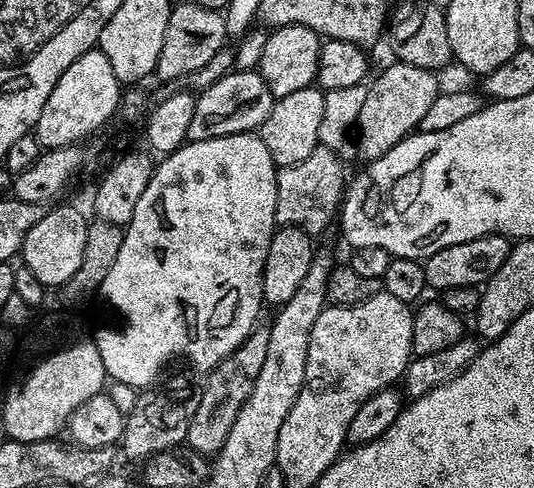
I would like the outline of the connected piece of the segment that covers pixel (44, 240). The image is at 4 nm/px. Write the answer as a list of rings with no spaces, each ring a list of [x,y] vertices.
[[[62,204],[51,205],[42,213],[40,220],[32,224],[28,236],[24,236],[20,251],[21,265],[28,267],[32,276],[36,276],[36,280],[40,280],[47,288],[61,288],[65,282],[72,280],[76,268],[80,268],[80,260],[84,260],[84,236],[88,218],[74,206],[58,205]]]

